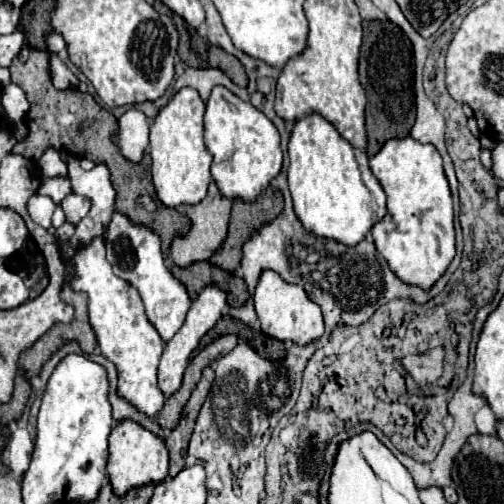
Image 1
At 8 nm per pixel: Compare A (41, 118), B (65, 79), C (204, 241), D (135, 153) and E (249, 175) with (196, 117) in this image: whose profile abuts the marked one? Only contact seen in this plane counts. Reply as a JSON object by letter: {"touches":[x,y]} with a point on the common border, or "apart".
{"A":{"touches":[152,184]},"B":"apart","C":{"touches":[199,201]},"D":{"touches":[149,137]},"E":{"touches":[205,145]}}

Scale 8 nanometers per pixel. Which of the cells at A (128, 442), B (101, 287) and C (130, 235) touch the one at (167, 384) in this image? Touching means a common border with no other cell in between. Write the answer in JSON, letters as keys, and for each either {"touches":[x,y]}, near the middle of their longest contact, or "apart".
{"A":"apart","B":{"touches":[157,373]},"C":{"touches":[182,324]}}

